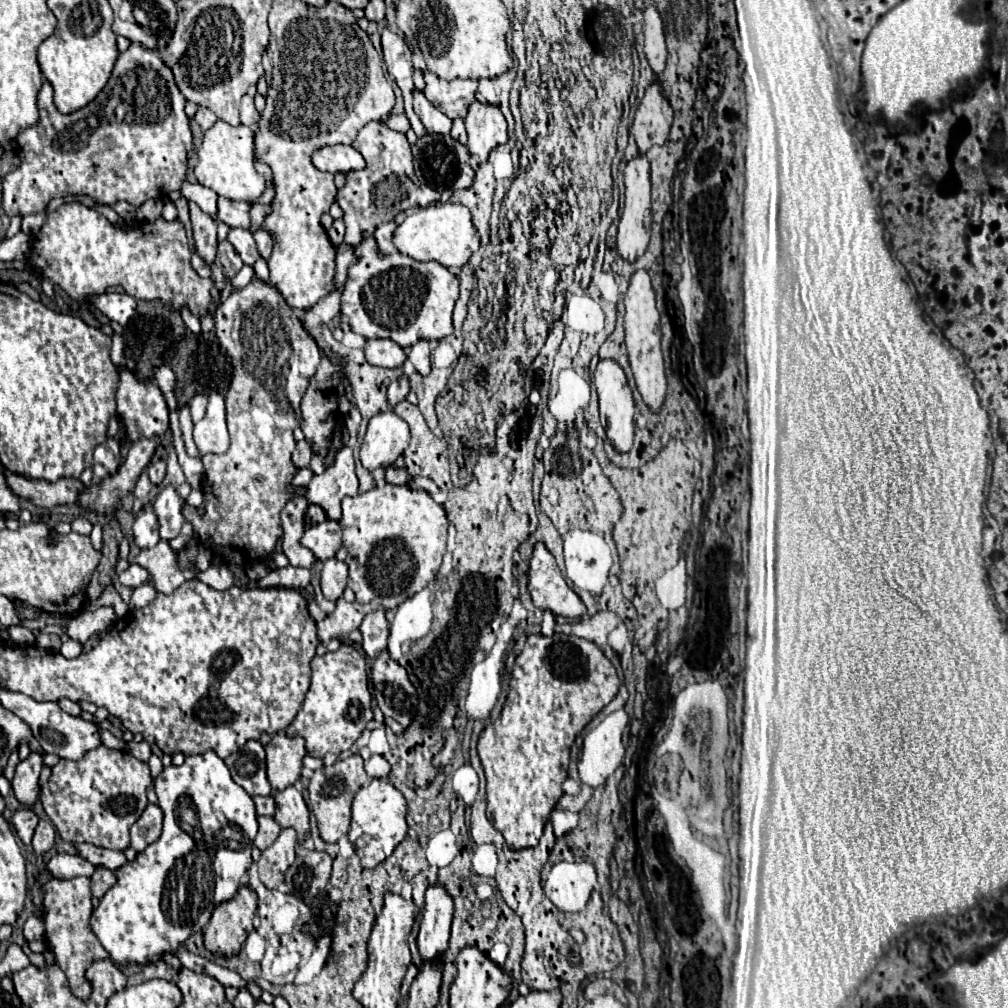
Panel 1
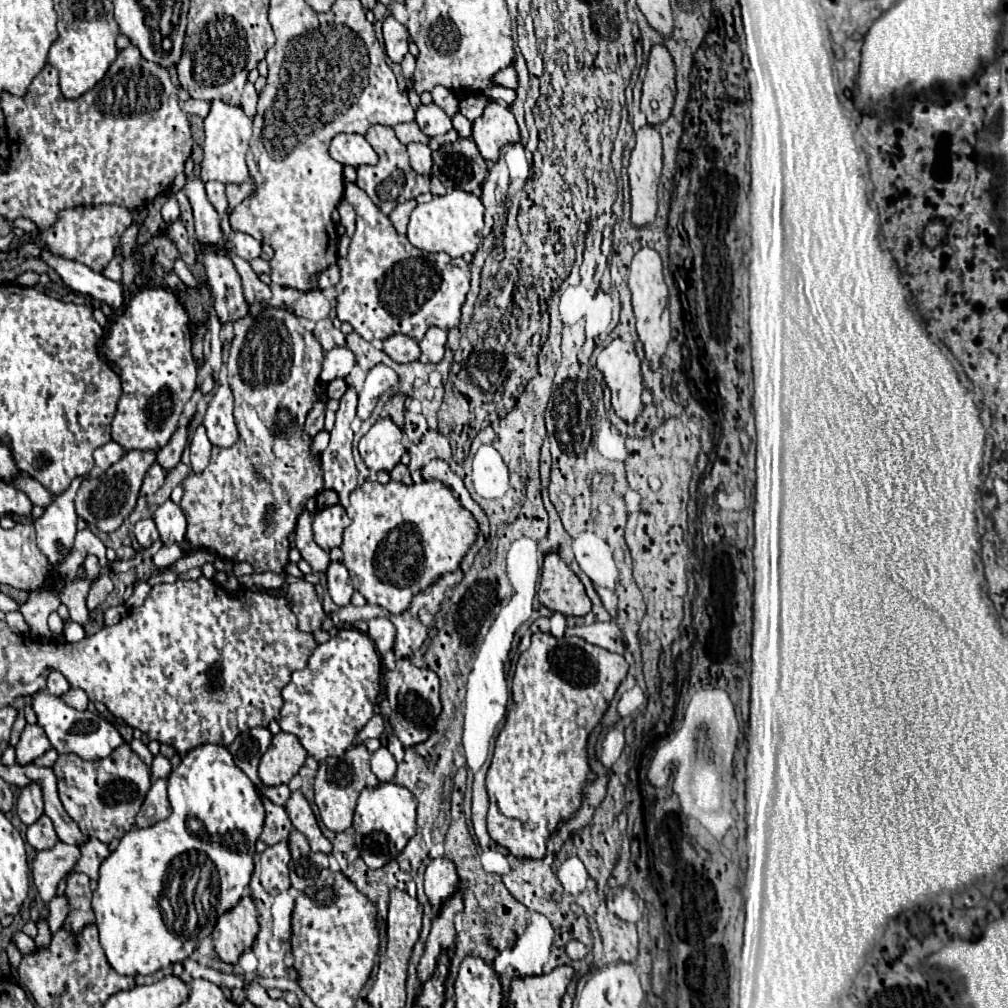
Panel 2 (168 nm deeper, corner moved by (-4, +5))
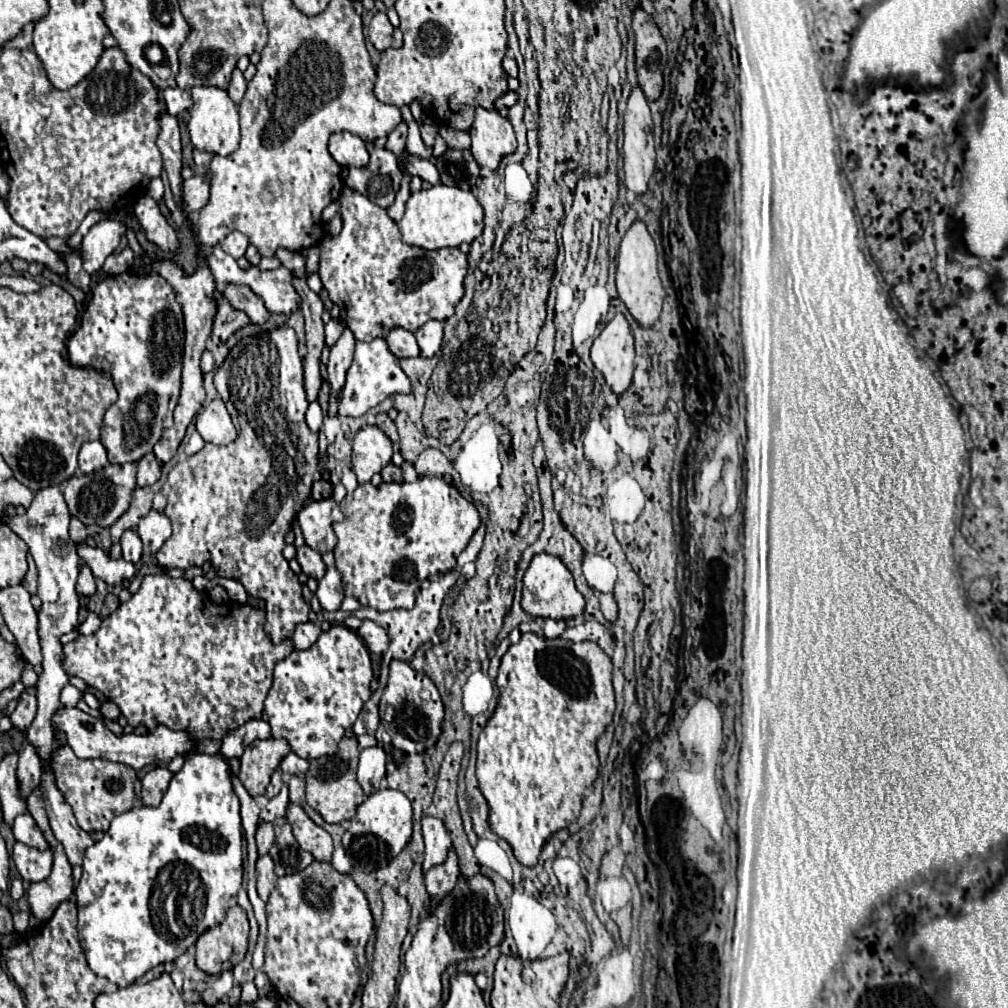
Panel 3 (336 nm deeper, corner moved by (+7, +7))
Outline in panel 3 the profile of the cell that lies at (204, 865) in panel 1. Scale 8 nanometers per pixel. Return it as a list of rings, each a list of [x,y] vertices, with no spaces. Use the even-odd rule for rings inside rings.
[[[195,753],[191,757],[185,759],[183,767],[179,773],[173,775],[163,801],[159,807],[133,807],[131,811],[117,815],[111,821],[109,831],[105,833],[105,837],[101,841],[97,841],[93,847],[89,847],[85,851],[85,859],[83,859],[83,877],[79,881],[79,885],[75,887],[75,899],[77,899],[77,909],[79,909],[79,939],[81,939],[81,947],[85,951],[87,963],[89,967],[109,979],[111,983],[119,985],[119,987],[127,987],[131,983],[135,983],[141,975],[145,975],[149,969],[157,967],[159,963],[167,963],[167,961],[175,961],[179,955],[183,955],[195,941],[197,937],[219,925],[225,917],[225,911],[229,909],[229,901],[237,895],[237,891],[241,889],[241,879],[243,879],[243,851],[241,851],[241,839],[243,839],[243,827],[241,827],[241,815],[239,815],[239,799],[235,795],[233,783],[231,783],[231,771],[229,771],[229,763],[225,761],[225,757],[221,755],[207,755],[207,753]],[[189,827],[197,827],[197,829],[205,829],[203,837],[211,843],[209,849],[203,849],[199,843],[193,843],[191,837],[187,837]]]

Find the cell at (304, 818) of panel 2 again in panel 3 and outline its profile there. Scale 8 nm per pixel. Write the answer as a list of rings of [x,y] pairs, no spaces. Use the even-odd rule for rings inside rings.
[[[289,803],[285,819],[287,823],[291,823],[293,835],[301,845],[301,849],[309,851],[317,861],[331,861],[333,853],[331,835],[325,829],[317,827],[297,803]]]

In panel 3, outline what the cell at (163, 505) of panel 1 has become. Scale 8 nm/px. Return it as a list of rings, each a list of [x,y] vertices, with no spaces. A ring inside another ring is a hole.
[[[151,509],[141,521],[139,521],[139,537],[143,541],[143,553],[151,555],[161,549],[161,545],[171,537],[171,521],[165,517],[165,513],[159,513]]]

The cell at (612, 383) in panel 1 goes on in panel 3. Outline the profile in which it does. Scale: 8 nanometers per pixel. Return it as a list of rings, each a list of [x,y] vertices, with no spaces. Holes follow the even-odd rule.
[[[621,313],[593,341],[591,361],[615,395],[623,395],[629,389],[635,369],[635,349],[629,323]]]

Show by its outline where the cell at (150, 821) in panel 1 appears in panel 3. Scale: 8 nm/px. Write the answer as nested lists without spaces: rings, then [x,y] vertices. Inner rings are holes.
[[[157,767],[153,771],[149,771],[143,777],[143,789],[141,789],[141,803],[145,807],[157,807],[161,803],[161,797],[169,785],[171,779],[171,771],[167,771],[165,767]]]

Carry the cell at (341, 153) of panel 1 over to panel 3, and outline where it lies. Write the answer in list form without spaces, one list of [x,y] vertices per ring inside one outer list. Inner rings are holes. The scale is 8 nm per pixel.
[[[333,133],[329,139],[329,153],[339,165],[365,167],[369,163],[369,153],[365,141],[353,133]]]

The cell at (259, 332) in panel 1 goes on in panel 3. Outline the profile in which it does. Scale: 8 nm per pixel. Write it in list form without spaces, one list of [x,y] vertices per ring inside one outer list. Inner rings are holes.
[[[285,325],[251,335],[251,343],[237,343],[229,351],[223,365],[215,371],[215,387],[233,419],[237,439],[225,447],[203,447],[199,453],[179,461],[169,471],[161,489],[167,497],[165,515],[173,523],[173,535],[157,553],[159,565],[185,571],[193,565],[201,567],[205,561],[211,561],[219,577],[241,581],[249,595],[265,601],[265,631],[273,643],[291,637],[299,623],[309,621],[311,611],[301,595],[297,575],[281,555],[285,533],[291,531],[293,515],[307,503],[317,471],[317,433],[309,431],[305,423],[309,403],[303,391],[303,357],[297,343],[295,331]]]

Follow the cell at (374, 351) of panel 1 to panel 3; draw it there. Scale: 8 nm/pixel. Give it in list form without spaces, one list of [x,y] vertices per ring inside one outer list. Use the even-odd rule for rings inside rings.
[[[397,327],[397,329],[391,329],[387,335],[385,335],[385,341],[389,345],[389,351],[395,355],[395,357],[417,357],[419,355],[419,347],[417,347],[417,341],[415,341],[415,335]]]

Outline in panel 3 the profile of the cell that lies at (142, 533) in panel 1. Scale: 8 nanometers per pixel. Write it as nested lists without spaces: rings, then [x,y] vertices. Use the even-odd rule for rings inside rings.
[[[127,529],[121,537],[121,547],[123,547],[123,559],[131,561],[131,563],[139,563],[141,561],[141,553],[143,553],[143,543],[137,531]]]

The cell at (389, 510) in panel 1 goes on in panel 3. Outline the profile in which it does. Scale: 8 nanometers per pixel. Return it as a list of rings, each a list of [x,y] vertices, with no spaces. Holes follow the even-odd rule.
[[[419,477],[419,479],[413,481],[413,483],[381,483],[381,485],[377,485],[377,487],[371,485],[371,483],[365,483],[365,485],[359,485],[353,493],[345,495],[345,499],[341,501],[339,507],[341,507],[343,515],[345,515],[345,519],[343,519],[341,523],[333,525],[333,531],[335,531],[337,537],[339,537],[339,541],[337,541],[335,549],[333,549],[333,553],[335,553],[335,567],[337,567],[337,571],[341,571],[341,575],[343,575],[343,589],[345,589],[345,595],[355,597],[363,607],[369,605],[369,607],[375,607],[377,611],[411,609],[413,603],[415,603],[415,591],[419,589],[419,579],[417,579],[419,569],[423,569],[423,571],[443,571],[443,573],[445,573],[445,571],[451,571],[451,569],[455,567],[457,555],[467,547],[469,539],[473,537],[475,529],[479,527],[479,519],[477,519],[479,513],[477,513],[475,505],[469,503],[469,501],[465,501],[453,485],[445,483],[443,477]]]

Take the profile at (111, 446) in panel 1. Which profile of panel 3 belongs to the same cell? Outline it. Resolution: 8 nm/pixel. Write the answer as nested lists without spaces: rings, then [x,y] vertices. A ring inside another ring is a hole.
[[[89,441],[81,447],[79,451],[81,473],[93,473],[97,469],[103,469],[105,465],[109,465],[109,461],[107,461],[107,451],[101,445],[101,441]]]

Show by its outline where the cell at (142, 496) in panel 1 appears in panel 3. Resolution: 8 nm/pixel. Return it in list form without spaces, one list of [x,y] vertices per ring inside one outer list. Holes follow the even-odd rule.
[[[147,453],[141,461],[139,461],[139,471],[137,471],[137,485],[145,487],[145,485],[153,485],[157,483],[161,477],[161,465],[155,459],[153,453]]]

